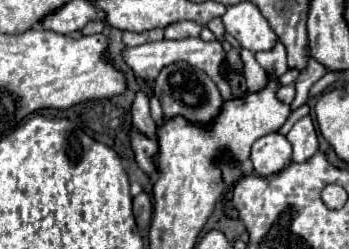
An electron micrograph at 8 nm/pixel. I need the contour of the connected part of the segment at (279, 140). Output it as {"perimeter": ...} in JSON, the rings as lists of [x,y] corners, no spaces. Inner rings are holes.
{"perimeter":[[[280,132],[266,134],[254,142],[250,160],[252,160],[258,176],[278,174],[292,160],[290,142]]]}

